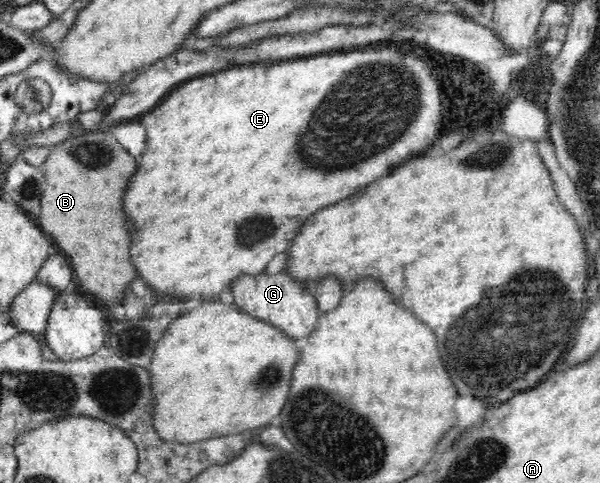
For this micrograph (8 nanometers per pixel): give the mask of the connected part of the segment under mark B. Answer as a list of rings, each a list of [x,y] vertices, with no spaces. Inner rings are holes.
[[[101,129],[71,135],[64,142],[55,144],[42,168],[47,181],[41,193],[41,213],[36,222],[50,237],[57,251],[67,255],[72,263],[72,269],[77,272],[81,287],[95,294],[109,307],[122,306],[131,289],[131,283],[139,278],[132,259],[135,223],[125,213],[125,205],[123,205],[127,187],[131,183],[131,177],[137,173],[139,163],[135,161],[135,157],[129,155],[127,148],[123,147],[109,132]]]

